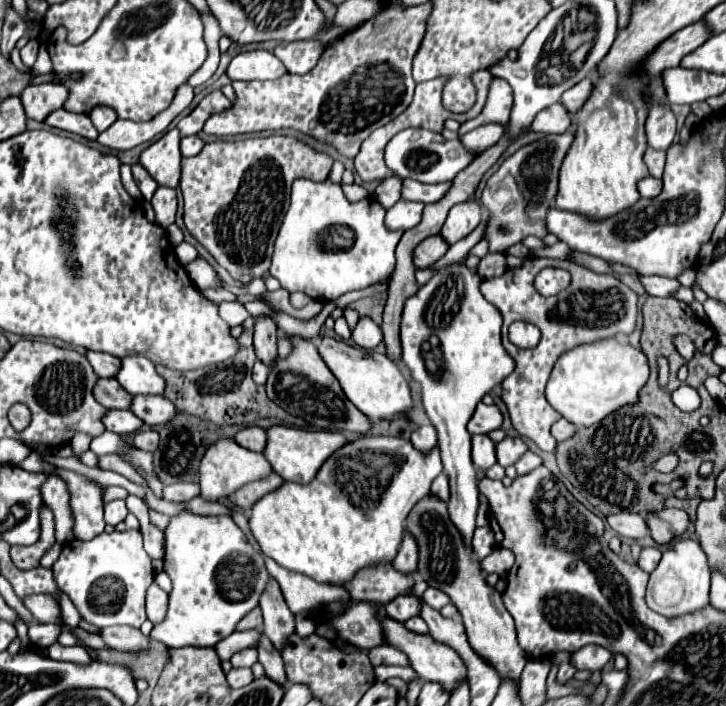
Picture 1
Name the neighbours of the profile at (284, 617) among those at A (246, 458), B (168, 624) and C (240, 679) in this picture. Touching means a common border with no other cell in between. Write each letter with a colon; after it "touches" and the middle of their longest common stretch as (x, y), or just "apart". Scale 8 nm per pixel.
A: apart
B: touches (263, 590)
C: apart

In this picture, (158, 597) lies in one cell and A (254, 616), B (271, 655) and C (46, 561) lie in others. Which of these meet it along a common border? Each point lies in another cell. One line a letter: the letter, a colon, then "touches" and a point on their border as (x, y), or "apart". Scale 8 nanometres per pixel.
A: apart
B: apart
C: apart

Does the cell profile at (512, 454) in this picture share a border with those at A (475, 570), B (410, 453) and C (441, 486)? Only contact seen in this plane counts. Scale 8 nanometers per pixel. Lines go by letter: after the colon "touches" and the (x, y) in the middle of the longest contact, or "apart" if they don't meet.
A: apart
B: apart
C: apart

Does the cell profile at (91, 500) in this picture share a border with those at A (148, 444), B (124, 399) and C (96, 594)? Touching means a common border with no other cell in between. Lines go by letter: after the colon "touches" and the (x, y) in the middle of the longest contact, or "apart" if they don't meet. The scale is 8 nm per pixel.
A: apart
B: apart
C: touches (91, 538)

